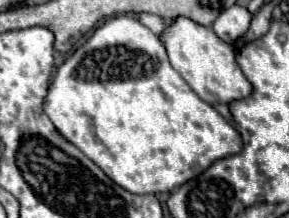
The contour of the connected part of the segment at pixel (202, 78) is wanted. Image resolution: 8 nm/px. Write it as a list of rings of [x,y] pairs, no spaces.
[[[179,17],[177,21],[169,23],[169,29],[165,31],[165,35],[161,39],[167,47],[167,55],[169,55],[173,69],[181,73],[181,77],[189,83],[189,87],[205,103],[229,105],[231,101],[237,101],[237,99],[251,95],[253,87],[237,65],[235,47],[217,39],[217,35],[213,35],[213,29],[203,27],[199,23],[193,23],[191,19]]]

